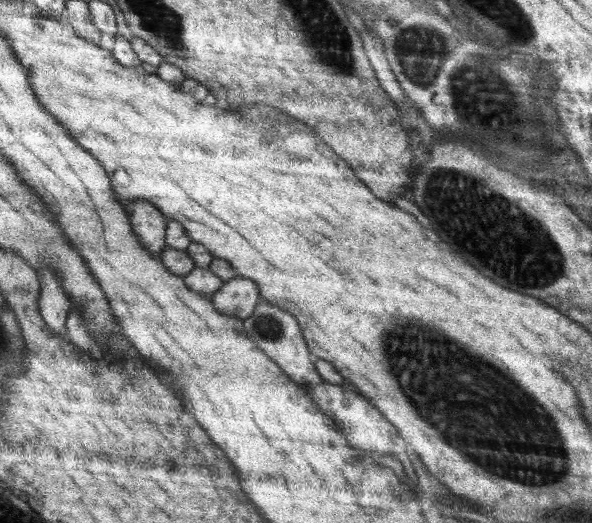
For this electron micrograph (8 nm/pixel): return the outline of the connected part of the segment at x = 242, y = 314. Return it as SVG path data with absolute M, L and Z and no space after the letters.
M238 278L238 280L229 280L224 283L213 294L212 304L214 309L222 314L244 320L252 315L254 307L260 300L258 296L260 296L258 286L252 280Z

